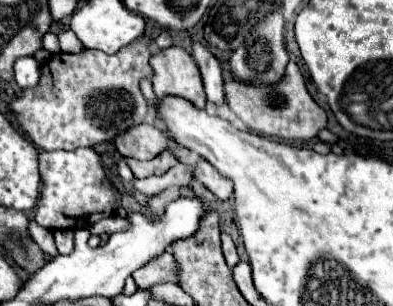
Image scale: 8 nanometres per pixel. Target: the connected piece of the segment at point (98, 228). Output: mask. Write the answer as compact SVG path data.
M109 216L109 218L103 218L97 224L93 224L89 230L91 230L91 234L97 234L99 236L103 232L113 234L113 232L123 230L123 228L127 228L127 220L123 220L121 216Z

